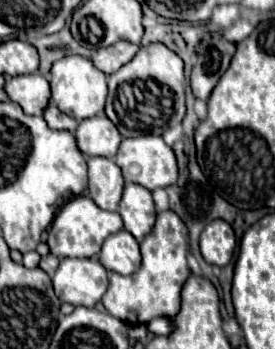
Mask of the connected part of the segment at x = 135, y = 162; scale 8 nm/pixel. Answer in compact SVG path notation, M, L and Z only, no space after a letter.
M146 134L146 136L138 136L138 138L124 138L120 148L118 148L118 154L114 156L114 162L120 166L126 182L140 184L148 190L166 188L166 186L174 184L178 178L176 156L172 152L172 148L160 136Z

